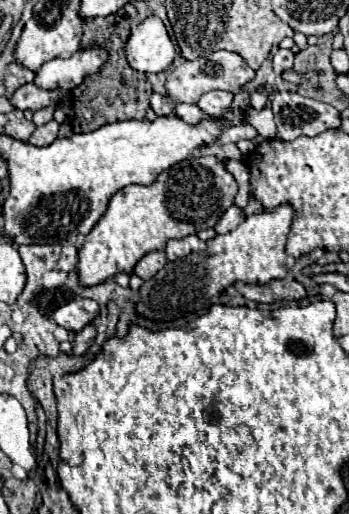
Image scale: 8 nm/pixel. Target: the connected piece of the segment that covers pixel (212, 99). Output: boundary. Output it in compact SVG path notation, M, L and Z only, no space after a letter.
M208 91L206 95L200 97L198 107L210 117L220 117L230 107L232 97L234 95L228 93L228 91Z

